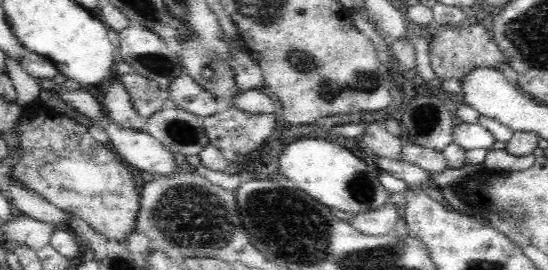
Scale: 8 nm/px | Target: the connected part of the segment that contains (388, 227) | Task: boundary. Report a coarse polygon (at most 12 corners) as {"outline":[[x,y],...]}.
{"outline":[[389,199],[380,209],[350,221],[365,235],[394,231],[399,207]]}

